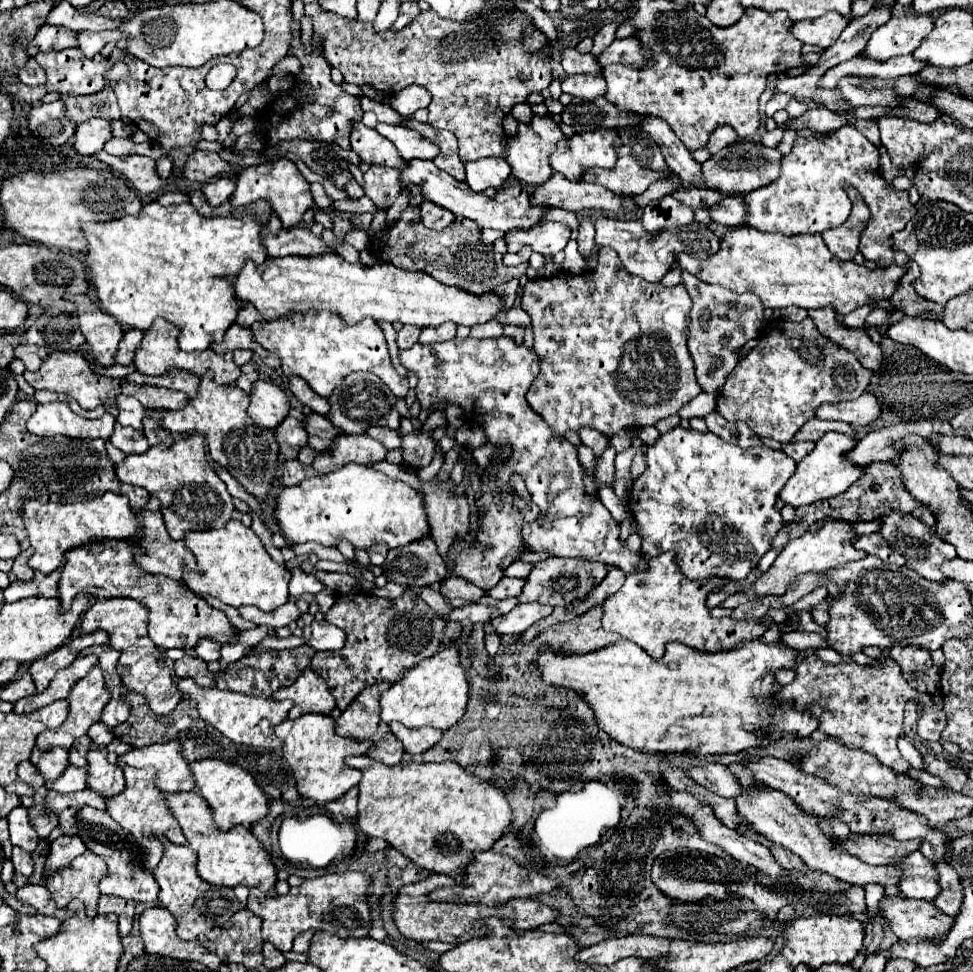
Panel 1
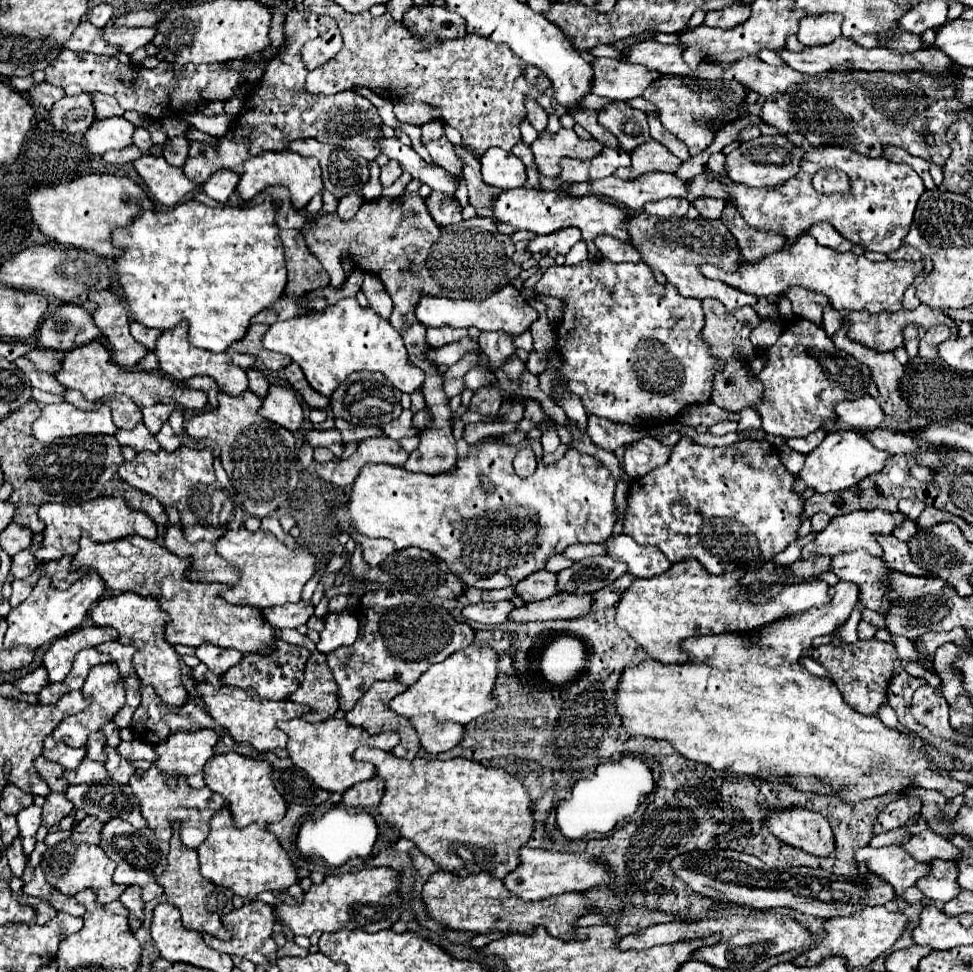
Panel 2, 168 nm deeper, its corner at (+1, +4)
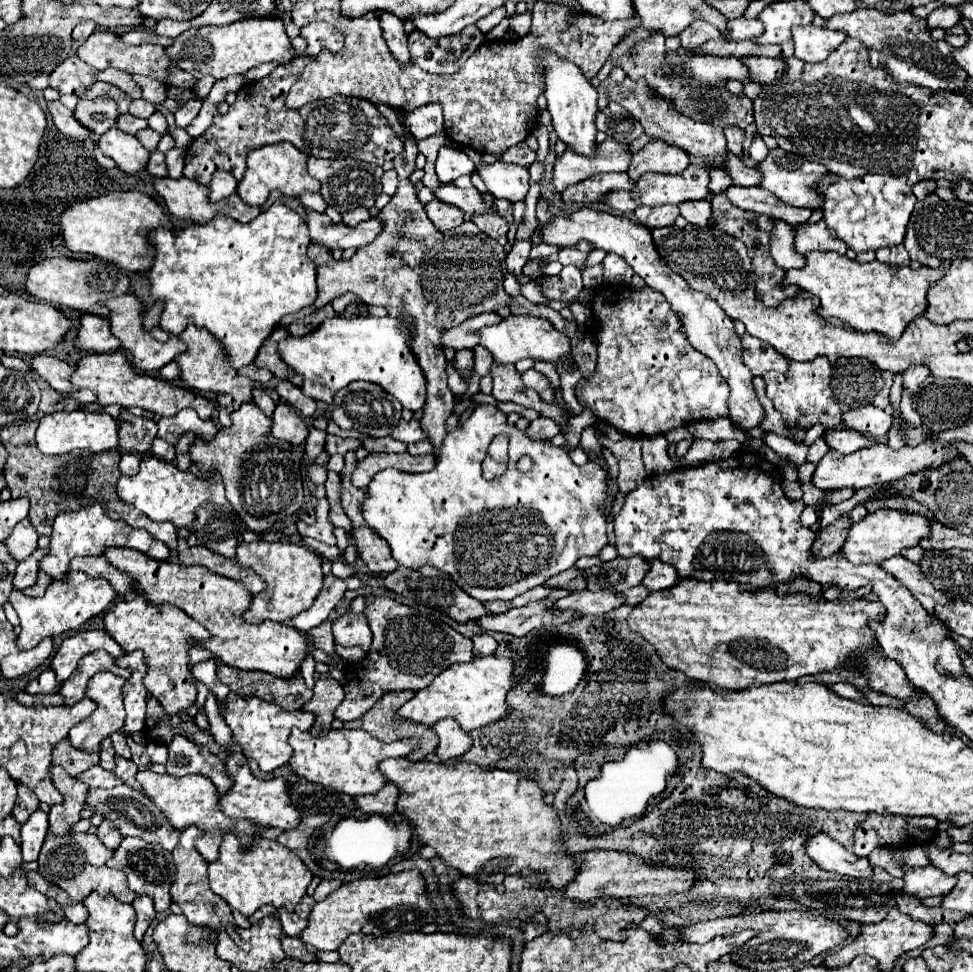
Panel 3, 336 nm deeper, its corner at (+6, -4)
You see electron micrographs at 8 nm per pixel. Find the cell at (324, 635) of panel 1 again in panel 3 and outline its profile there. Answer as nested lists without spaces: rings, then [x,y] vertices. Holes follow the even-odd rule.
[[[364,614],[340,616],[332,626],[332,634],[334,634],[336,644],[340,644],[340,646],[356,646],[358,644],[358,646],[366,646],[366,650],[372,640],[372,632],[368,628]]]

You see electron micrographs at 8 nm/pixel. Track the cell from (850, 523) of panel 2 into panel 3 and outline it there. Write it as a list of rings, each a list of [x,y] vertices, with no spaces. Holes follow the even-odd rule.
[[[882,508],[872,514],[866,514],[864,520],[858,520],[850,526],[844,546],[840,548],[840,556],[854,564],[880,564],[884,558],[892,558],[892,556],[900,554],[902,548],[916,546],[922,536],[928,536],[928,518],[926,516]]]

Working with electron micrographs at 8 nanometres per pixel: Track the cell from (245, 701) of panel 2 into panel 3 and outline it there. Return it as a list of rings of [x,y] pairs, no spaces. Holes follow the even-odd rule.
[[[232,692],[228,694],[224,706],[220,706],[220,714],[232,730],[232,744],[230,746],[232,748],[234,746],[242,746],[242,748],[248,746],[248,758],[256,760],[256,764],[260,766],[262,772],[272,772],[280,764],[288,762],[288,756],[292,752],[292,748],[288,744],[288,734],[294,726],[300,730],[310,730],[310,726],[314,722],[314,714],[310,714],[310,712],[304,712],[304,710],[286,712],[272,702],[264,702],[260,698],[240,698]]]

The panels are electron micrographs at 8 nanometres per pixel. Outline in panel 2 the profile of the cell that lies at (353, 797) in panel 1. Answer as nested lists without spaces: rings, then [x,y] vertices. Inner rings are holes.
[[[377,776],[367,782],[359,782],[343,794],[343,804],[347,808],[375,808],[381,802],[383,786],[385,782],[381,782]]]

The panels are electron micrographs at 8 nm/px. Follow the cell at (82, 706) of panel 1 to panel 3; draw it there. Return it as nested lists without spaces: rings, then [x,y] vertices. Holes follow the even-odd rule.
[[[100,672],[94,678],[90,678],[88,688],[86,688],[86,696],[96,702],[96,710],[82,720],[80,724],[70,728],[68,734],[68,742],[72,744],[72,748],[76,750],[84,750],[84,752],[98,752],[100,750],[100,742],[104,738],[108,738],[112,732],[118,732],[120,726],[124,724],[124,706],[122,706],[122,686],[124,686],[124,678],[112,674],[112,672]]]

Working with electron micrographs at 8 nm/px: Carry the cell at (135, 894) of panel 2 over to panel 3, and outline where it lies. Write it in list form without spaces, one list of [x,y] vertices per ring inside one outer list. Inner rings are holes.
[[[136,896],[136,900],[132,902],[132,908],[136,910],[136,926],[134,926],[134,938],[140,942],[146,928],[150,926],[156,910],[152,906],[152,898],[148,896]]]

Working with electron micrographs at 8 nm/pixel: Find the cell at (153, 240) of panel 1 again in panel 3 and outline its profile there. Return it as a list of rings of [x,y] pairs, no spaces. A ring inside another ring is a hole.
[[[278,200],[246,224],[218,214],[206,224],[190,224],[176,230],[148,230],[146,238],[154,248],[154,262],[146,272],[148,296],[164,304],[160,328],[172,336],[178,336],[186,324],[206,328],[222,344],[228,364],[236,370],[252,364],[260,344],[270,336],[284,314],[294,314],[310,306],[316,298],[316,266],[306,256],[310,244],[308,228],[298,212]]]

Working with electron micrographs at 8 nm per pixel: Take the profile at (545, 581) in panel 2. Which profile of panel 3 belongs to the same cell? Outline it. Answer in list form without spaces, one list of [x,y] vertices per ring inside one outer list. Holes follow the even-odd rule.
[[[566,570],[564,574],[558,574],[556,578],[548,578],[548,582],[544,582],[544,586],[548,588],[560,588],[560,590],[568,590],[568,592],[578,592],[586,588],[586,580],[582,570]]]

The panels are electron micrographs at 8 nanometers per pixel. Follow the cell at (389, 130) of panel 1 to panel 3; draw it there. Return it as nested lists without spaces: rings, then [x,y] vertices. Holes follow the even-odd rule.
[[[442,146],[436,158],[436,174],[440,182],[452,182],[460,176],[466,176],[474,170],[474,162],[462,152],[448,146]]]

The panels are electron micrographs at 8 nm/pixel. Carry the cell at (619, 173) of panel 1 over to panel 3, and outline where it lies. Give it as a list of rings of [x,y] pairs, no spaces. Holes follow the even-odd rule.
[[[666,142],[646,144],[642,150],[632,154],[632,162],[628,166],[630,180],[638,180],[646,172],[660,174],[680,174],[688,166],[688,154],[684,154],[676,146],[668,146]]]

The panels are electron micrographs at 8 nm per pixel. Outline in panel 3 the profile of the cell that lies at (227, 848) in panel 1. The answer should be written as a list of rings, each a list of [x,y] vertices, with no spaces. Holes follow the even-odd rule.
[[[224,834],[218,860],[208,864],[208,878],[210,890],[214,894],[222,896],[230,904],[230,908],[242,912],[244,916],[250,916],[262,904],[274,904],[276,908],[284,904],[288,910],[294,910],[294,906],[306,894],[312,874],[294,852],[290,852],[276,840],[256,836],[250,846],[242,846],[236,834]]]

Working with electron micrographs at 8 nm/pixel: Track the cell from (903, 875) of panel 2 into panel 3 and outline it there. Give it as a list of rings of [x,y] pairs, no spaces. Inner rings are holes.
[[[902,866],[904,870],[904,890],[900,894],[924,898],[924,896],[942,896],[952,886],[956,886],[956,876],[946,876],[944,872],[936,870],[934,866],[912,868]]]

